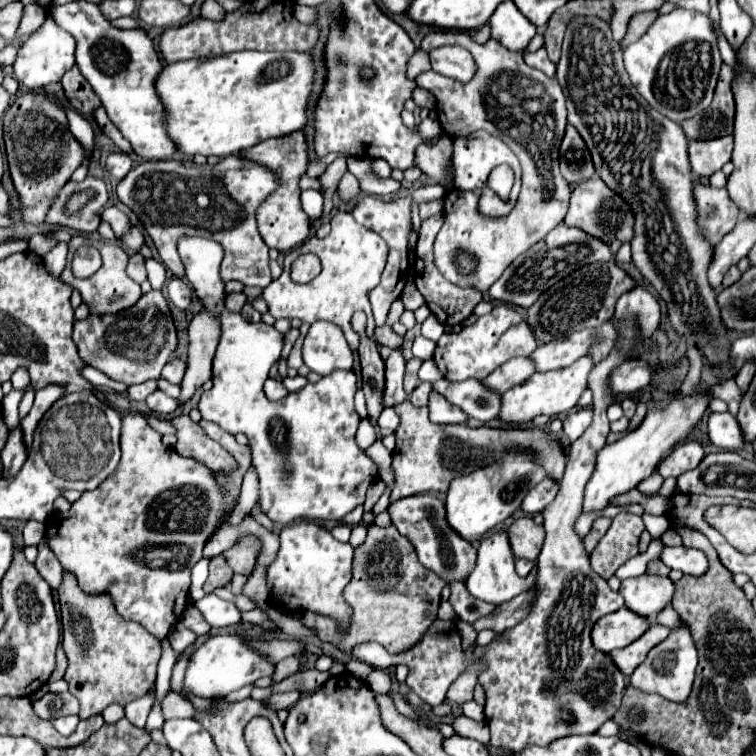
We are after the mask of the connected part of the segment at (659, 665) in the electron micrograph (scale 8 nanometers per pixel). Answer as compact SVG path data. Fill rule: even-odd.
M676 627L672 629L672 635L668 635L668 639L652 647L646 661L634 669L634 673L630 675L630 685L642 689L644 693L658 693L668 701L682 703L684 699L688 699L692 691L696 663L698 663L698 657L696 657L696 647L690 631L686 627Z

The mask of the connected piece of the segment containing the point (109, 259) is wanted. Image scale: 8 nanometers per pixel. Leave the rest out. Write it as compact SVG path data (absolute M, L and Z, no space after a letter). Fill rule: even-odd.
M72 237L70 241L70 251L68 251L68 265L62 273L62 281L72 285L74 289L78 289L82 293L82 301L86 301L90 305L90 313L98 313L98 315L104 315L104 313L116 313L116 311L122 311L122 309L128 309L132 307L132 303L136 303L136 299L140 299L142 291L140 291L140 285L134 283L128 275L126 275L126 265L128 265L128 253L118 245L118 243L110 243L110 241L90 241L90 239L84 239L84 237ZM82 245L94 245L100 255L102 255L102 267L86 277L86 279L78 279L74 277L72 269L70 269L70 263L72 263L72 255L76 253L78 247Z

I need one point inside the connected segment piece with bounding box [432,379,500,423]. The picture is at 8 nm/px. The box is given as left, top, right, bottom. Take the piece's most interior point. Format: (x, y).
(471, 396)

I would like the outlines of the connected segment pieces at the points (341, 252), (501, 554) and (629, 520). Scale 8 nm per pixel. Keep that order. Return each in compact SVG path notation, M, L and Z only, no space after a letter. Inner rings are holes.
M340 211L332 217L332 231L324 239L318 239L314 235L304 245L300 245L298 249L292 249L284 257L282 275L262 291L262 297L268 303L268 313L276 319L298 317L304 323L314 323L318 319L332 321L344 331L350 349L356 351L358 349L358 333L352 329L350 319L356 311L364 311L368 317L366 334L369 337L373 336L376 324L370 301L368 301L368 293L380 283L380 275L384 270L387 256L388 247L380 235L358 225L350 213ZM302 253L314 253L322 263L322 273L306 285L298 285L290 279L290 267L292 267L294 259Z
M498 531L492 537L482 539L478 543L478 547L476 547L476 553L478 553L476 567L474 567L472 575L466 579L468 591L472 595L476 595L482 601L500 605L500 603L506 603L508 599L512 599L512 597L516 597L516 595L520 595L520 593L524 593L524 591L530 589L530 583L526 579L522 579L522 577L516 575L514 553L512 553L512 547L508 543L508 533L506 531Z
M626 511L618 513L612 527L590 555L592 569L604 579L610 579L622 563L638 555L638 539L644 529L642 517Z

